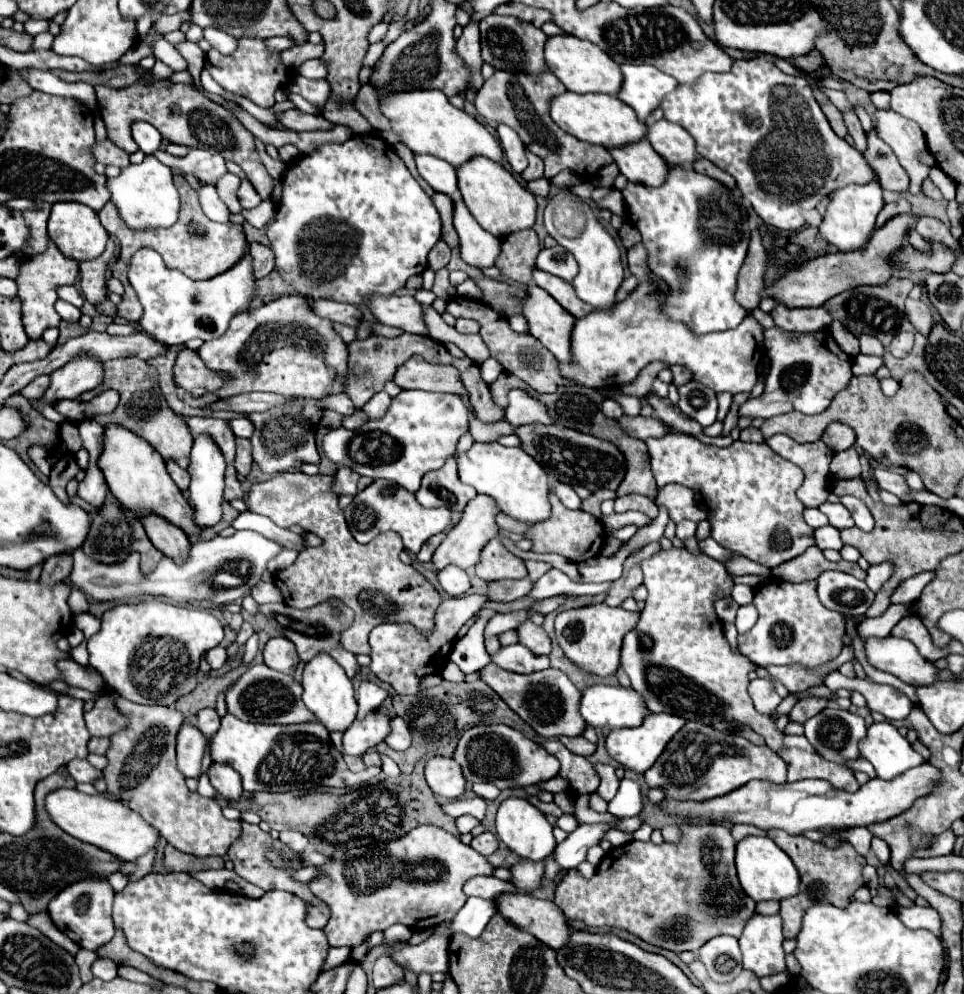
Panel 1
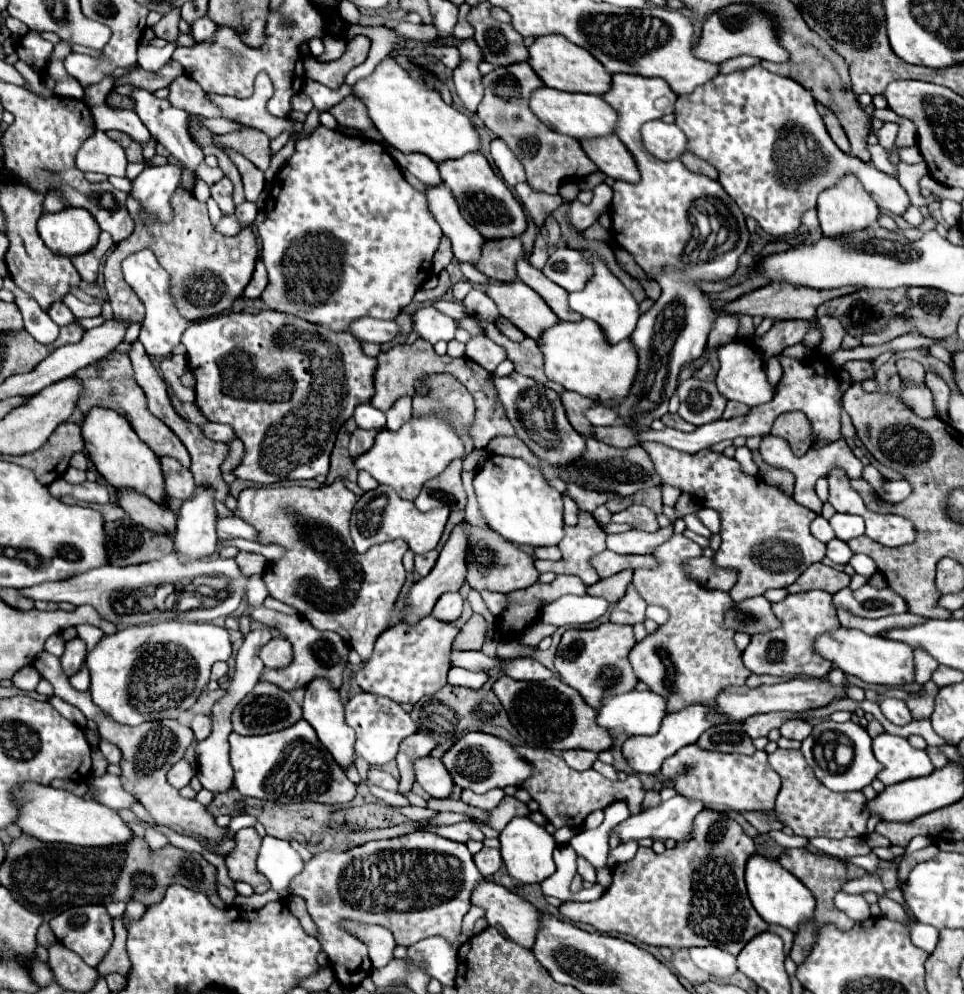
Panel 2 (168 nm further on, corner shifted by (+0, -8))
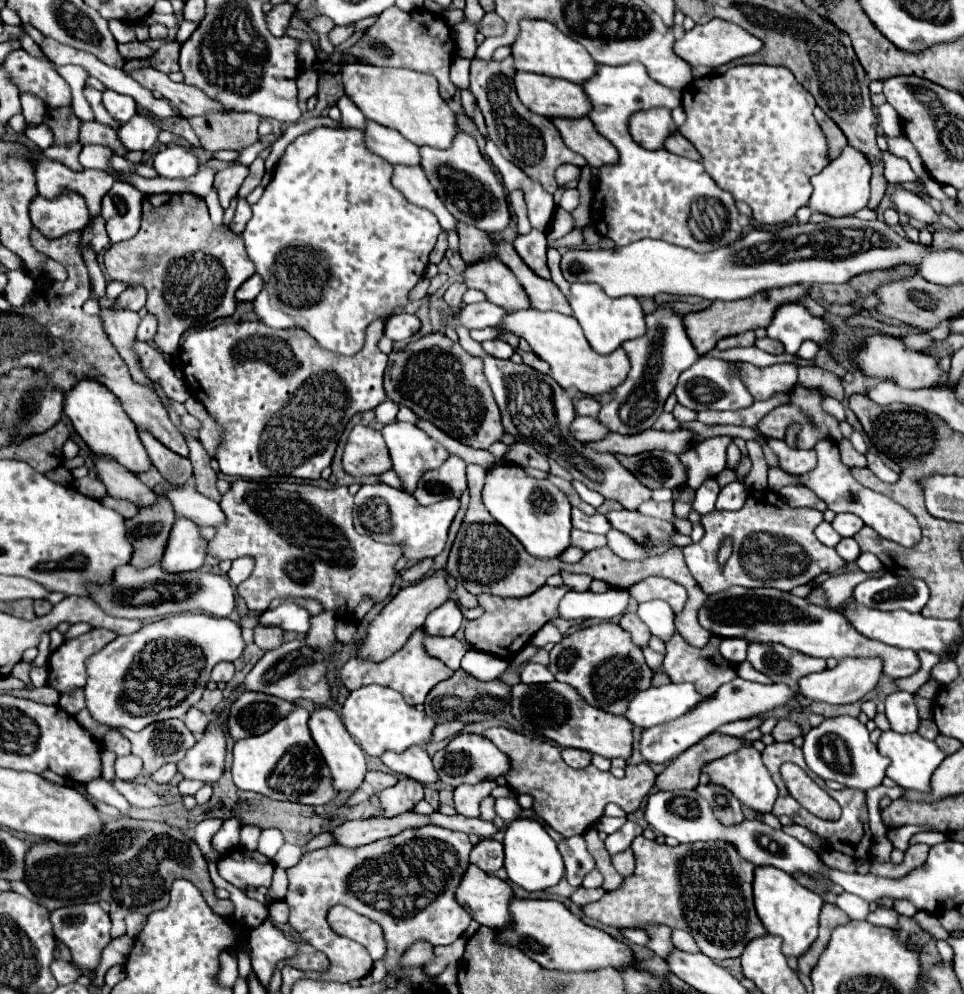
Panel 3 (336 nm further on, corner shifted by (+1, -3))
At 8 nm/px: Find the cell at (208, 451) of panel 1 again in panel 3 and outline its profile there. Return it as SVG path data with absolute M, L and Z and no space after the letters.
M177 518L165 548L165 556L161 560L161 568L169 574L199 570L203 566L205 556L207 540L201 538L197 524L191 524L191 520Z

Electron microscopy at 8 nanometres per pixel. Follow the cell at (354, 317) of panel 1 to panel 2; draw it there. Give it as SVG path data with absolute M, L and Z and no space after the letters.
M356 319L350 323L348 329L354 337L358 337L360 341L370 341L370 343L386 343L392 341L398 333L398 327L394 321L380 321L380 319Z

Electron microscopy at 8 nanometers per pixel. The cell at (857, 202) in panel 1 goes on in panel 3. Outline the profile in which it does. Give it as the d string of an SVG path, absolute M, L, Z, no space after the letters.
M847 144L835 160L831 160L819 174L815 174L811 178L813 194L809 198L809 208L813 212L823 212L823 214L833 216L833 218L855 214L857 210L867 206L869 180L871 180L871 164L869 164L869 160L863 156L863 152L859 152L857 148Z

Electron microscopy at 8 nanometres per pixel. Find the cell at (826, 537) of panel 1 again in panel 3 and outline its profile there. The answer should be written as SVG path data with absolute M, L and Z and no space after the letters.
M843 538L843 540L837 544L835 550L837 550L839 556L843 556L847 562L857 560L859 554L861 554L861 548L859 548L859 544L857 544L853 538Z

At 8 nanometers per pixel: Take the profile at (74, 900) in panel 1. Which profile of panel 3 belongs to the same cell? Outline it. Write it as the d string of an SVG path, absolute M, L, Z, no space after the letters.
M75 904L75 906L65 906L59 910L53 910L51 922L53 922L55 936L71 950L73 962L83 970L95 970L99 966L103 948L111 942L109 914L103 912L99 904Z

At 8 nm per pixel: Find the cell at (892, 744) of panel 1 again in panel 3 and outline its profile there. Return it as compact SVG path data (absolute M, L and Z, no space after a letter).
M889 730L881 734L877 746L883 756L891 758L891 764L887 768L887 776L891 780L895 780L899 786L907 790L917 790L917 792L931 790L931 774L945 760L945 752L933 740L925 740L919 734L899 734L899 732Z

